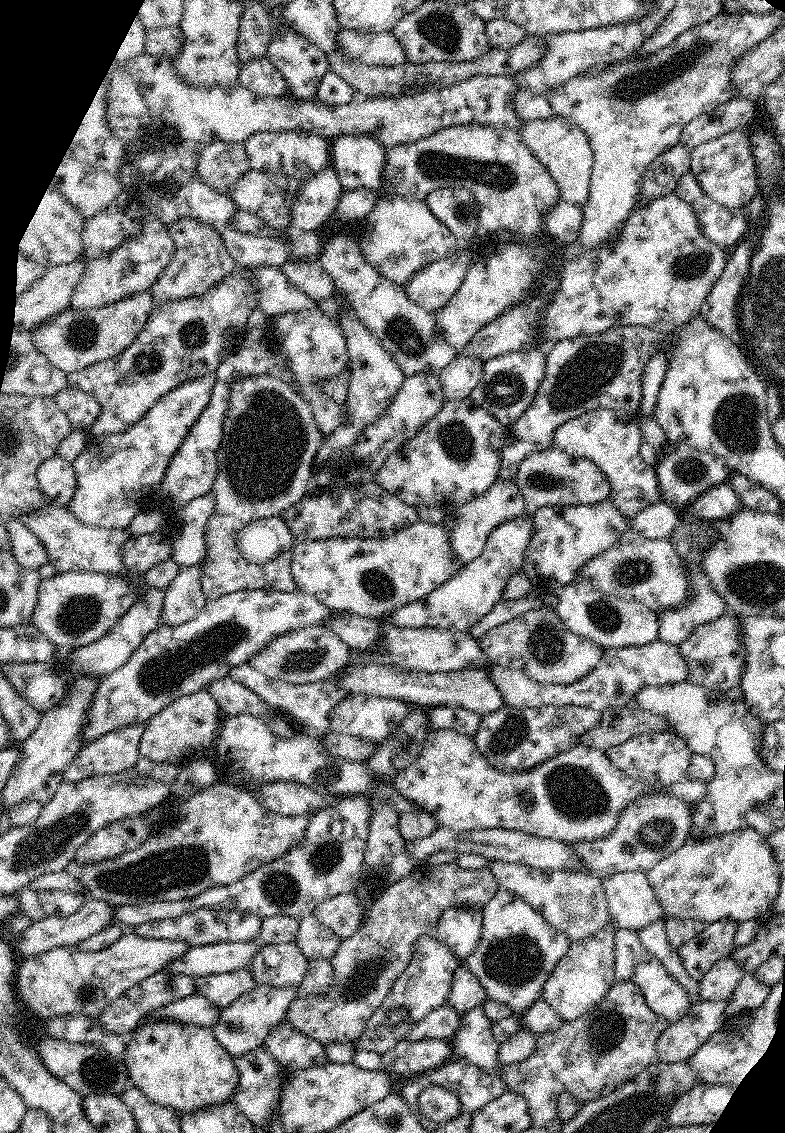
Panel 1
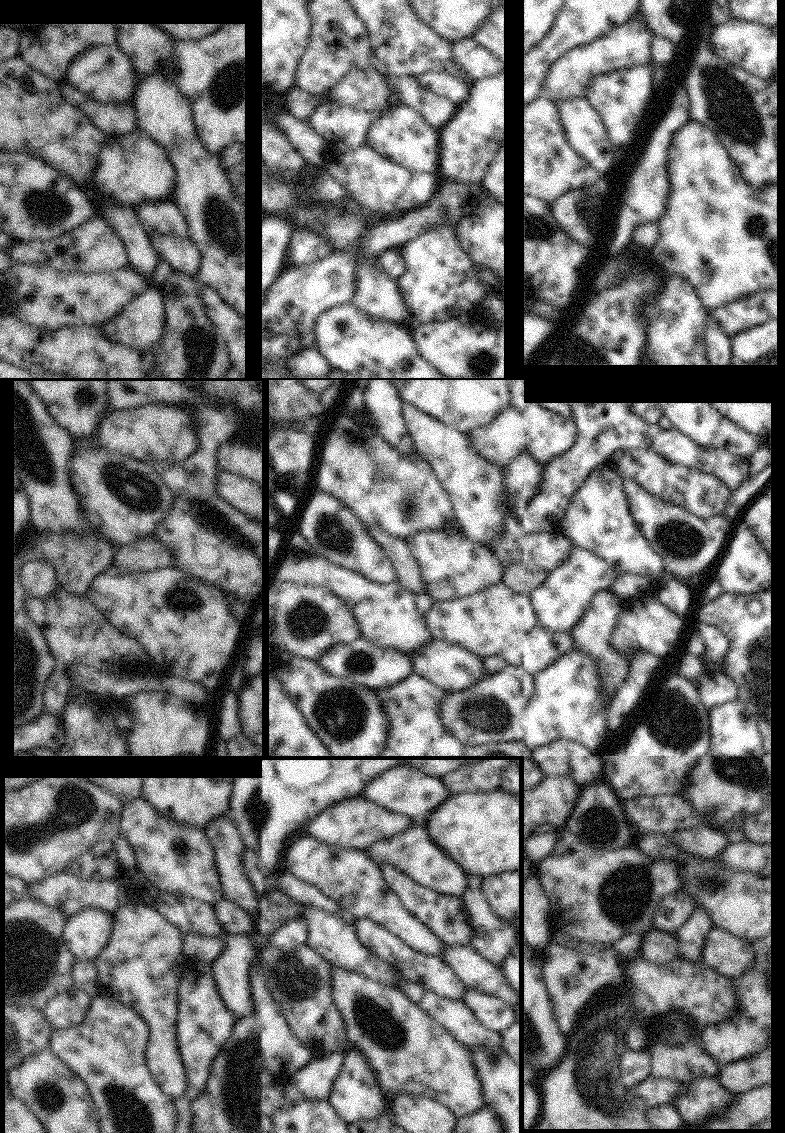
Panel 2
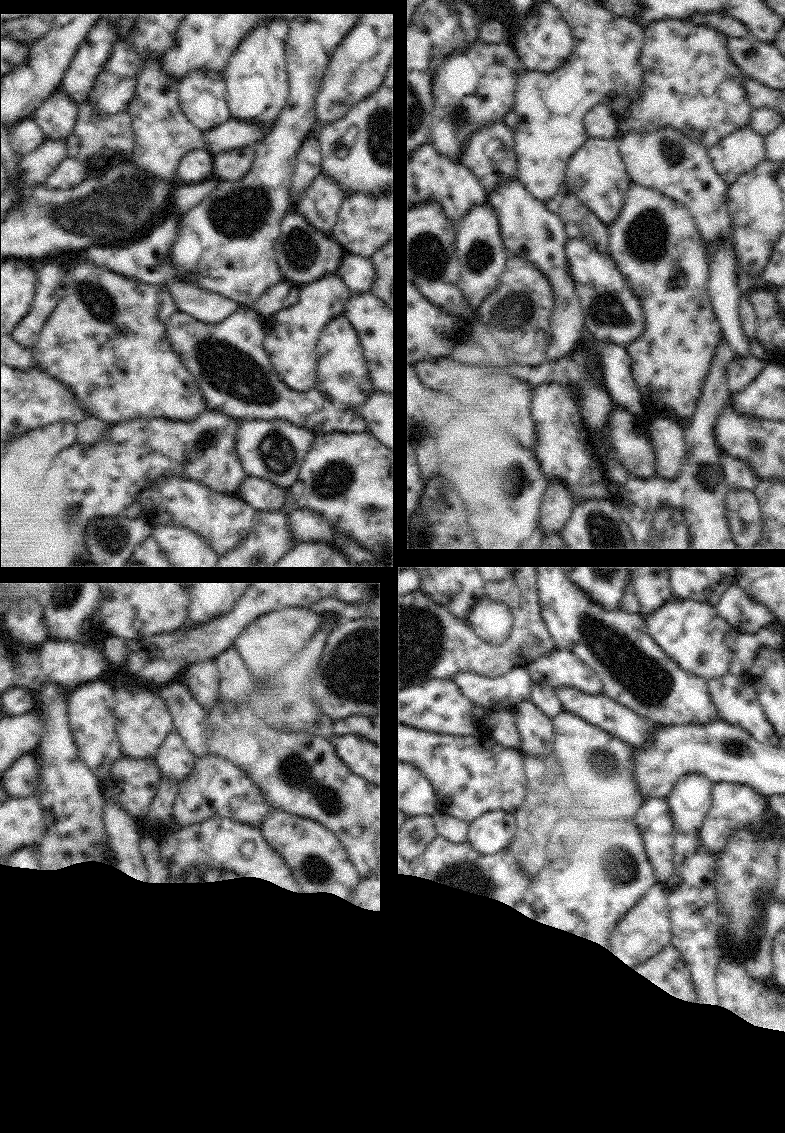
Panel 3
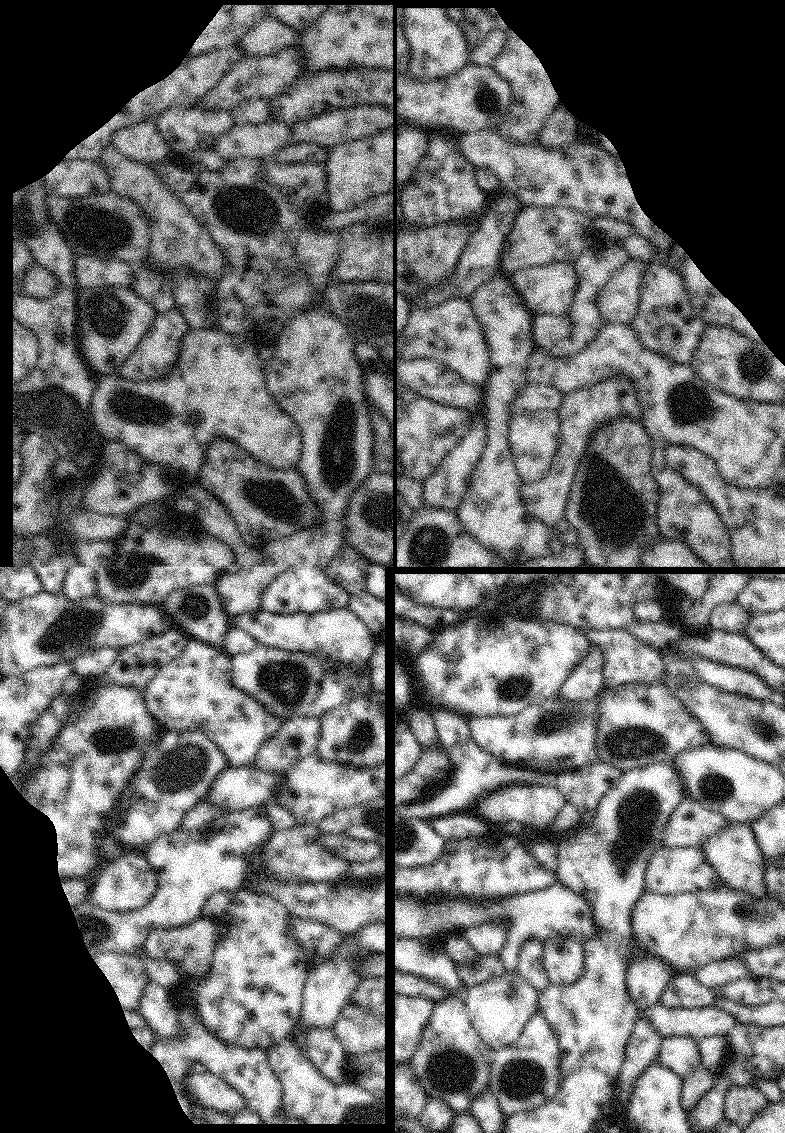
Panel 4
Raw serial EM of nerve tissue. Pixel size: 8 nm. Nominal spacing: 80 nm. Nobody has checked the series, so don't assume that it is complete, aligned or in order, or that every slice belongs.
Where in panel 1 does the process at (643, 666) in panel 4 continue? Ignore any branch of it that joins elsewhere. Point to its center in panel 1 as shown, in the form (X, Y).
(269, 442)

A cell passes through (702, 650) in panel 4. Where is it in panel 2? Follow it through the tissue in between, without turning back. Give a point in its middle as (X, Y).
(227, 846)

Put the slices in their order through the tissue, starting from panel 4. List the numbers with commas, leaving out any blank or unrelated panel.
4, 2, 3, 1

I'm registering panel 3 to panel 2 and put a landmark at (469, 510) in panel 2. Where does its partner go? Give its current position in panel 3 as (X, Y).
(653, 179)

